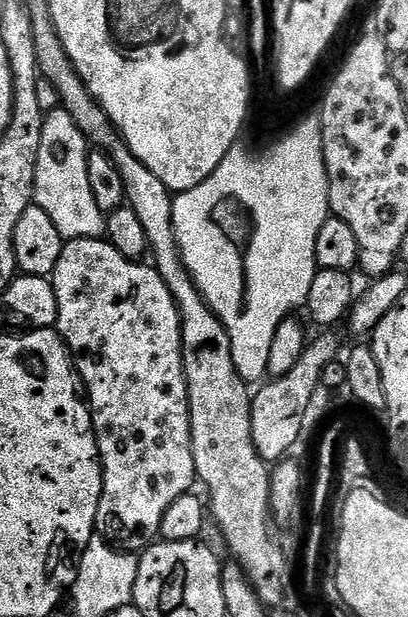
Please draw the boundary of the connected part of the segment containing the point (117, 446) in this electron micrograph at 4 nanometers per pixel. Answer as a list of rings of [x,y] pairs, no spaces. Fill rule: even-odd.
[[[104,237],[74,238],[66,241],[63,252],[59,256],[59,264],[55,264],[53,269],[51,281],[55,288],[55,300],[59,300],[59,316],[55,329],[65,342],[76,373],[83,383],[83,390],[87,395],[87,405],[93,415],[93,431],[97,437],[97,447],[101,453],[103,492],[97,509],[96,533],[104,538],[110,546],[116,546],[126,552],[144,551],[160,535],[163,514],[167,512],[167,508],[171,508],[171,504],[175,504],[175,500],[179,500],[179,496],[190,493],[198,481],[193,445],[191,444],[189,393],[185,383],[185,369],[181,355],[181,317],[177,311],[177,305],[171,292],[167,292],[167,284],[163,284],[159,272],[153,269],[152,265],[146,264],[144,261],[127,260],[127,256],[115,252],[115,248]]]

